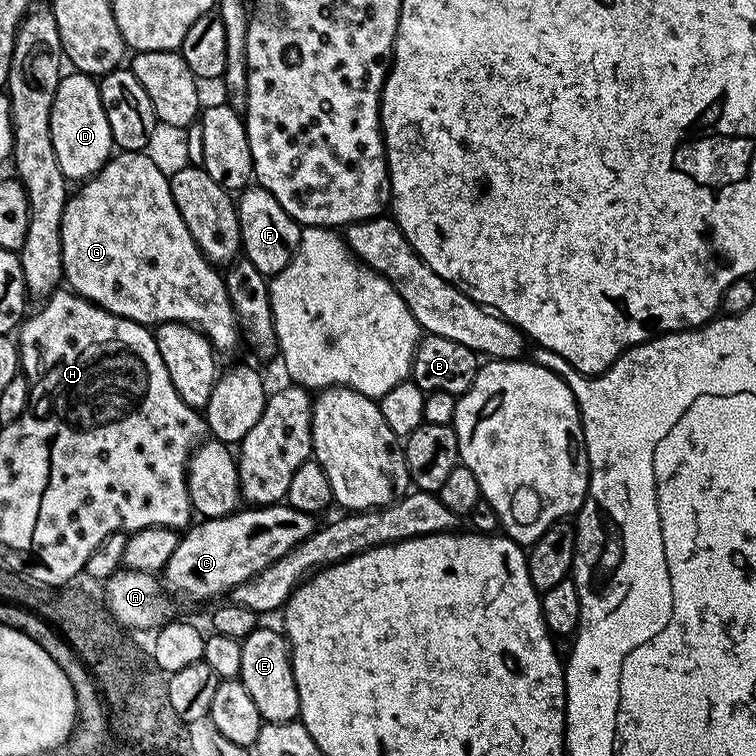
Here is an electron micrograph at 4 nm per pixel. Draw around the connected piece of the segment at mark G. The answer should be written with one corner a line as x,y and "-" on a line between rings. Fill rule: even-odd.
117,151
109,159
107,164
100,167
100,171
94,176
89,176
87,180
79,185
80,188
71,193
68,198
68,205
62,214
62,266
64,267
64,280
67,287
75,292
77,296
86,298
91,304
96,304
99,308
121,316
127,320
133,320
145,326
155,326
158,324
169,324
178,322
179,324
189,324
191,328
197,328
201,334
212,343
213,349
217,353
223,354
238,344
238,329
236,326
236,315
232,309
232,303
228,297
228,291
224,285
224,278
221,269
212,264
201,252
194,238
187,229
186,222
174,202
174,194
171,193
169,177
164,176
158,170
154,162
148,156
147,151
142,152
122,152

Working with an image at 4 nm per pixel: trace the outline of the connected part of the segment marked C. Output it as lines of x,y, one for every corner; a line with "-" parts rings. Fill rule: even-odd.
277,502
274,504
269,504
267,506
248,506
245,507
245,512
243,510
237,510
232,512
229,516
223,516
222,518
214,518
213,520
204,518
199,522
193,523
191,527
187,529
181,535
180,541
178,542
178,550
174,550
174,554
170,554
170,562
166,562
164,571
162,573
162,584
165,589
173,597
181,596
184,600
212,600
215,601
217,598
215,596
220,596
223,594
231,593
234,586
238,586
242,582
246,582
251,578
251,576
257,576
262,570
266,570
266,566
270,566
270,562
278,562
278,558
282,558
282,554
286,554
290,550
294,550
298,546
298,542
305,540
311,532
316,531
318,527
317,517
310,512
303,512
302,510
294,510
289,508
287,503

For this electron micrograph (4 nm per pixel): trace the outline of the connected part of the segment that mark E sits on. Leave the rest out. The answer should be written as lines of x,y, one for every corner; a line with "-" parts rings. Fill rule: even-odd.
257,626
242,641
242,666
238,679
246,686
254,706
258,706
261,721
269,724
290,724
300,715
298,686
294,682
292,654
283,631

